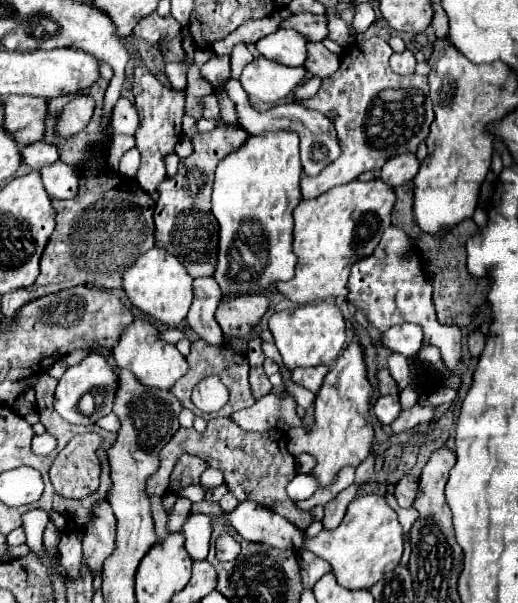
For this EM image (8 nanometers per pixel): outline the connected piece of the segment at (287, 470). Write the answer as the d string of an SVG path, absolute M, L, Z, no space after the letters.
M226 417L210 419L204 433L198 433L196 429L180 427L176 435L160 451L160 467L146 481L146 493L160 495L160 497L168 493L168 477L172 473L176 459L182 453L190 453L204 459L210 467L220 469L224 473L224 483L228 487L228 493L234 495L238 501L246 501L246 499L262 501L262 507L286 517L288 521L300 527L308 527L314 521L312 513L296 507L296 503L286 493L286 485L296 475L296 463L294 463L294 457L286 449L288 439L284 435L286 433L282 429L272 429L266 433L244 431L232 419L226 419Z

